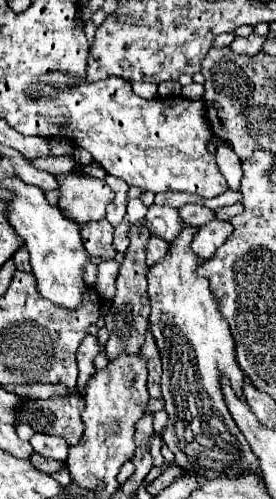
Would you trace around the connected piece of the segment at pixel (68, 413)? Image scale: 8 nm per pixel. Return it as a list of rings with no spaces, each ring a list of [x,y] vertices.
[[[80,394],[50,396],[48,400],[20,402],[16,410],[16,424],[30,424],[34,432],[62,436],[68,446],[74,446],[82,438],[82,408],[84,398]]]

